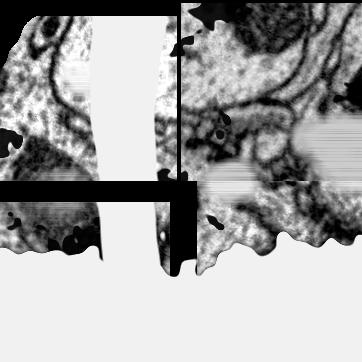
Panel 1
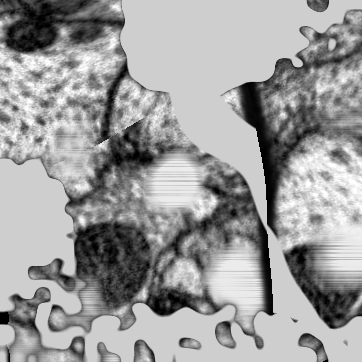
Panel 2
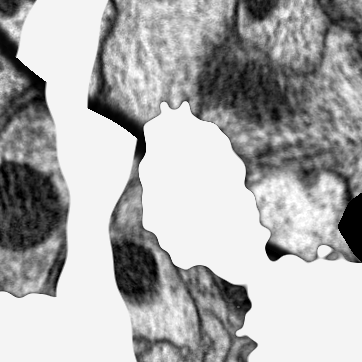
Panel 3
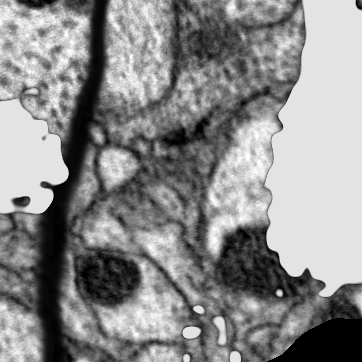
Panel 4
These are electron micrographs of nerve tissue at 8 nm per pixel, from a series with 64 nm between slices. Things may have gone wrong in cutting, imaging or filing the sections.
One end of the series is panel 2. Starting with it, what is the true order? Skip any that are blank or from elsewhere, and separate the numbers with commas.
2, 4, 3, 1

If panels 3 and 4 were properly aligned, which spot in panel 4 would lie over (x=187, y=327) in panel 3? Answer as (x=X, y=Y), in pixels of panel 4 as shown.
(x=177, y=323)

